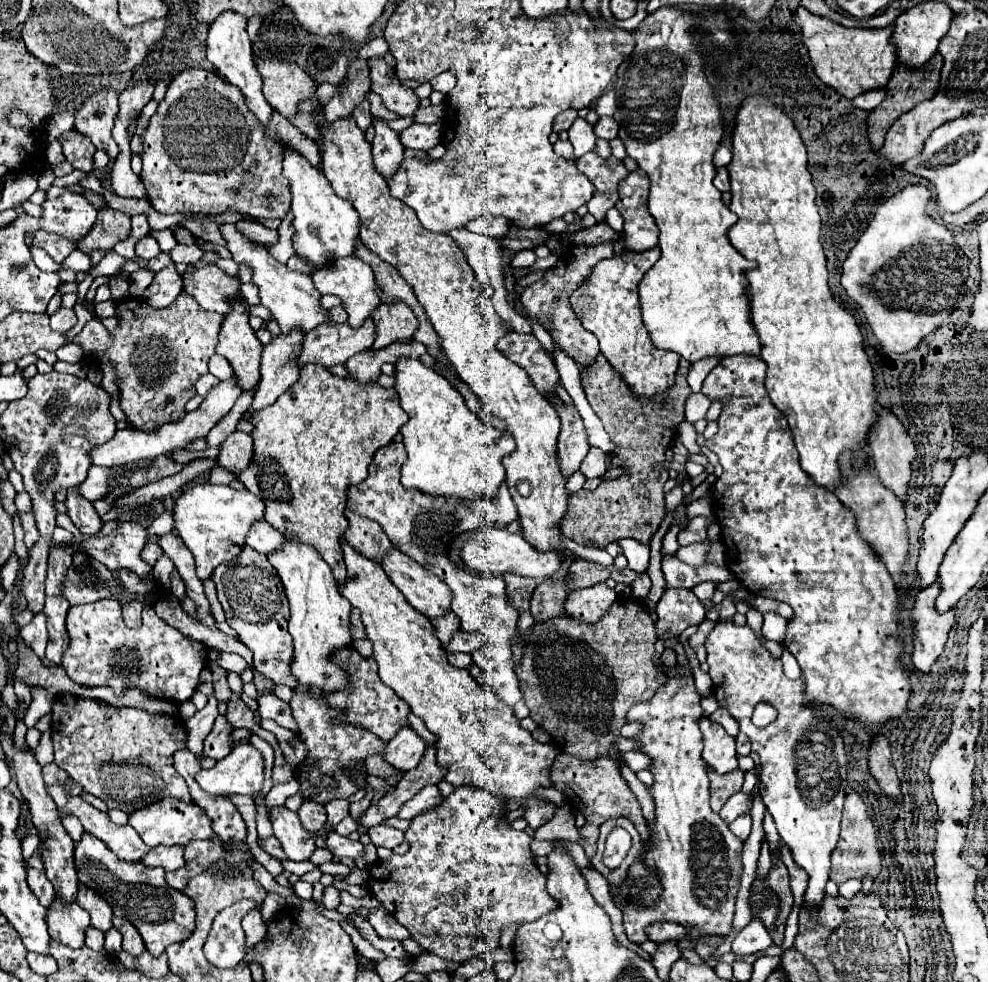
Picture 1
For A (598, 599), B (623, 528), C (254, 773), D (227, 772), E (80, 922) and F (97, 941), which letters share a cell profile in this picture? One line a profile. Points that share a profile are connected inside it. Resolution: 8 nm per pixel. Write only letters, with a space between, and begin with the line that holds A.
A
B
C D
E
F

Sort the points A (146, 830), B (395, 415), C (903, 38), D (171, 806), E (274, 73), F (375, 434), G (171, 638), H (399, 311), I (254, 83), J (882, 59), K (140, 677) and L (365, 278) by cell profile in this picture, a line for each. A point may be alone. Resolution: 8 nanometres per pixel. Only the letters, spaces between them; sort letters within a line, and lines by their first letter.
A D
B F
C
E
G K
H
I
J
L

